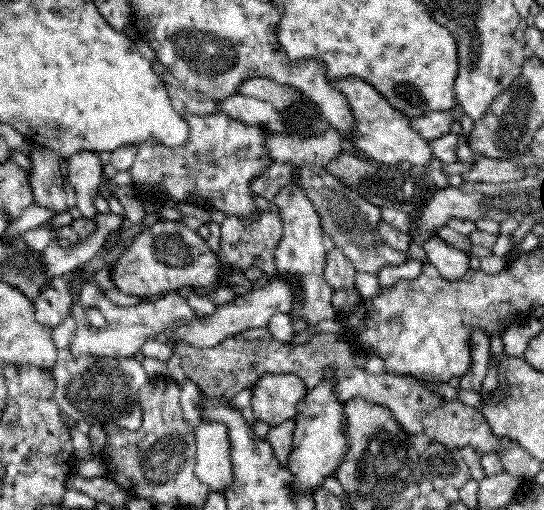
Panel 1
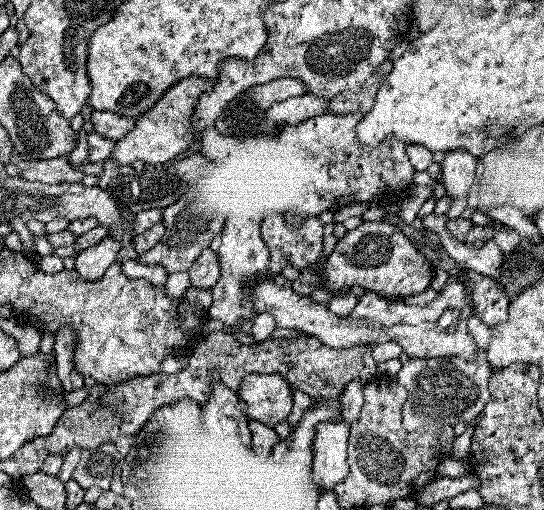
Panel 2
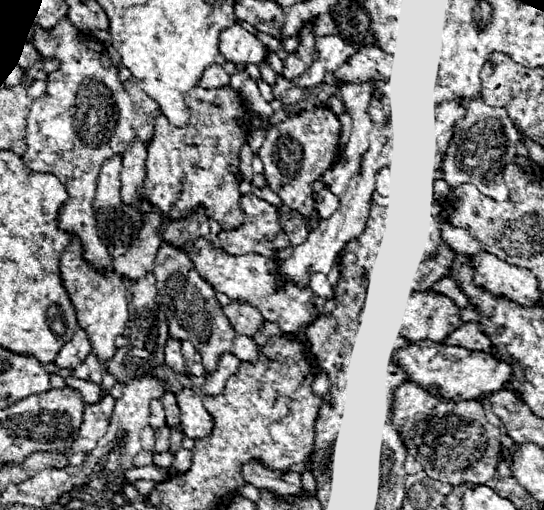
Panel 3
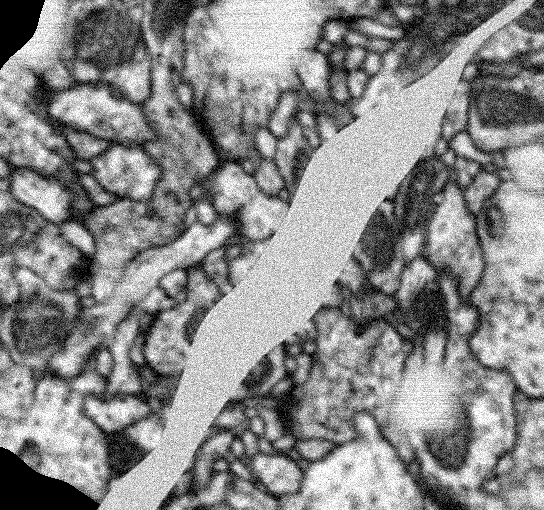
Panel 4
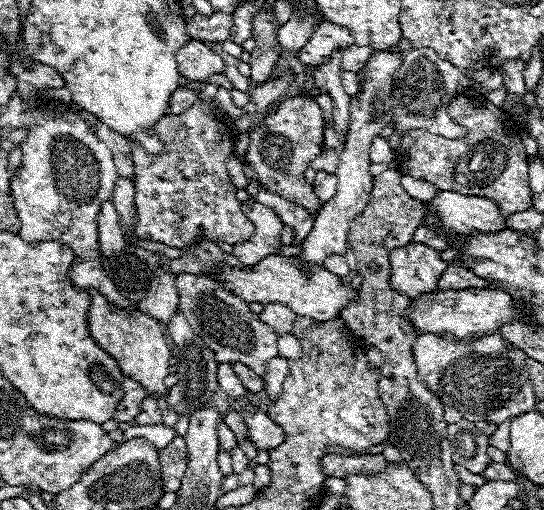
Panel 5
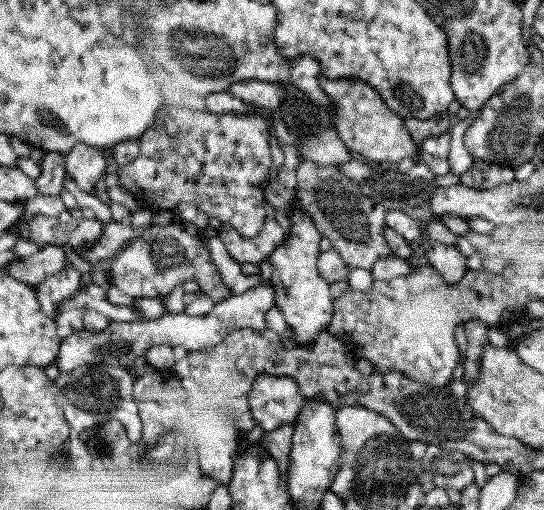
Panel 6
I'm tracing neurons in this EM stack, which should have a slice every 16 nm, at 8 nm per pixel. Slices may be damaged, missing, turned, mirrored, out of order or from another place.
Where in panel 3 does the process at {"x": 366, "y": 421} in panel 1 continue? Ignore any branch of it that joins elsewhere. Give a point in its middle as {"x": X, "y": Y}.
{"x": 453, "y": 444}

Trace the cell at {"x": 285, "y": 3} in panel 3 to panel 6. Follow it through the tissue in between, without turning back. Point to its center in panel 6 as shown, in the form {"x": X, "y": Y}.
{"x": 8, "y": 184}

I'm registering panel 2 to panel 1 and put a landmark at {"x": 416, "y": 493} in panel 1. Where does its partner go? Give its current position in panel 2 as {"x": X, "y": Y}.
{"x": 127, "y": 493}

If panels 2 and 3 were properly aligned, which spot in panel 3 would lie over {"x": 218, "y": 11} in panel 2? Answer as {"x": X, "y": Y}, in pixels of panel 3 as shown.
{"x": 10, "y": 210}

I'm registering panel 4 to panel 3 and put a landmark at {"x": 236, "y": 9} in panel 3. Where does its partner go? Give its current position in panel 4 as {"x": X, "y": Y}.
{"x": 276, "y": 509}

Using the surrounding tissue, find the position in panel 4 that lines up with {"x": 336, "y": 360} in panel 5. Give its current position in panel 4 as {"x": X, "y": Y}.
{"x": 223, "y": 110}

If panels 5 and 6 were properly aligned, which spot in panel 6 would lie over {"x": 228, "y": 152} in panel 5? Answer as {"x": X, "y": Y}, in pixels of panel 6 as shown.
{"x": 173, "y": 204}

